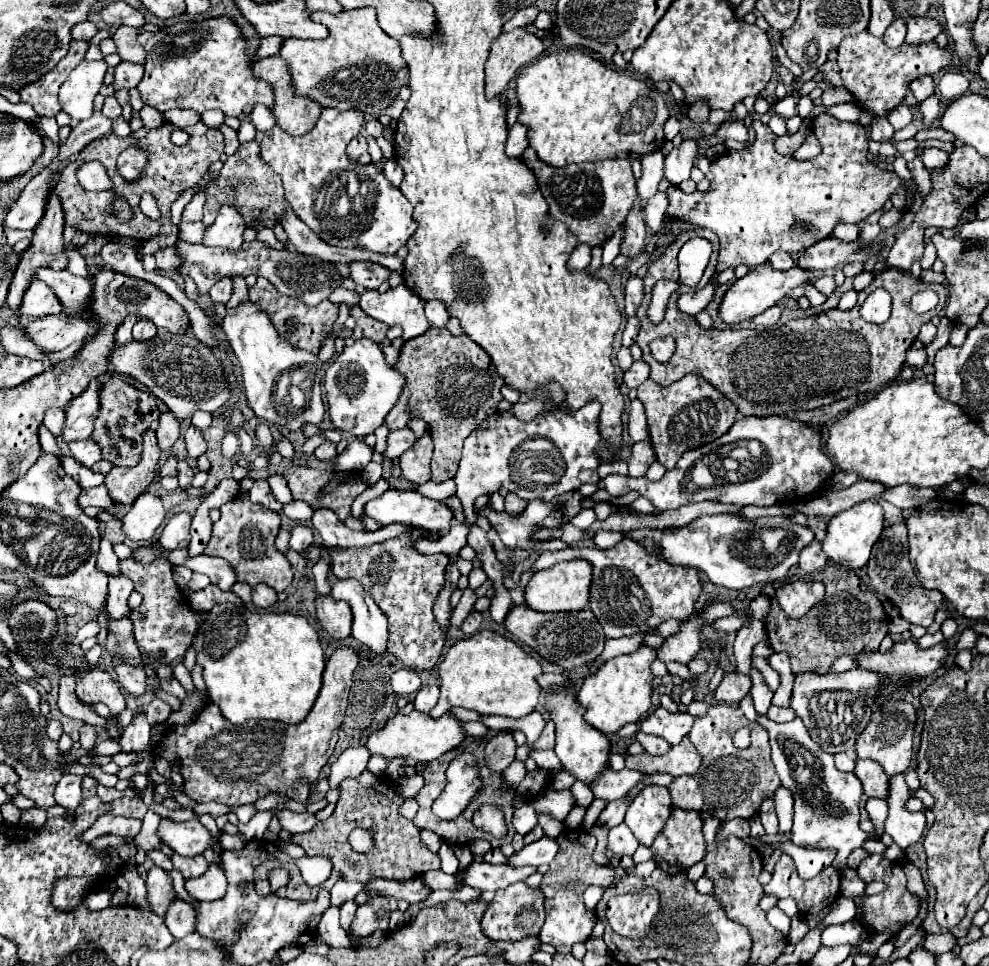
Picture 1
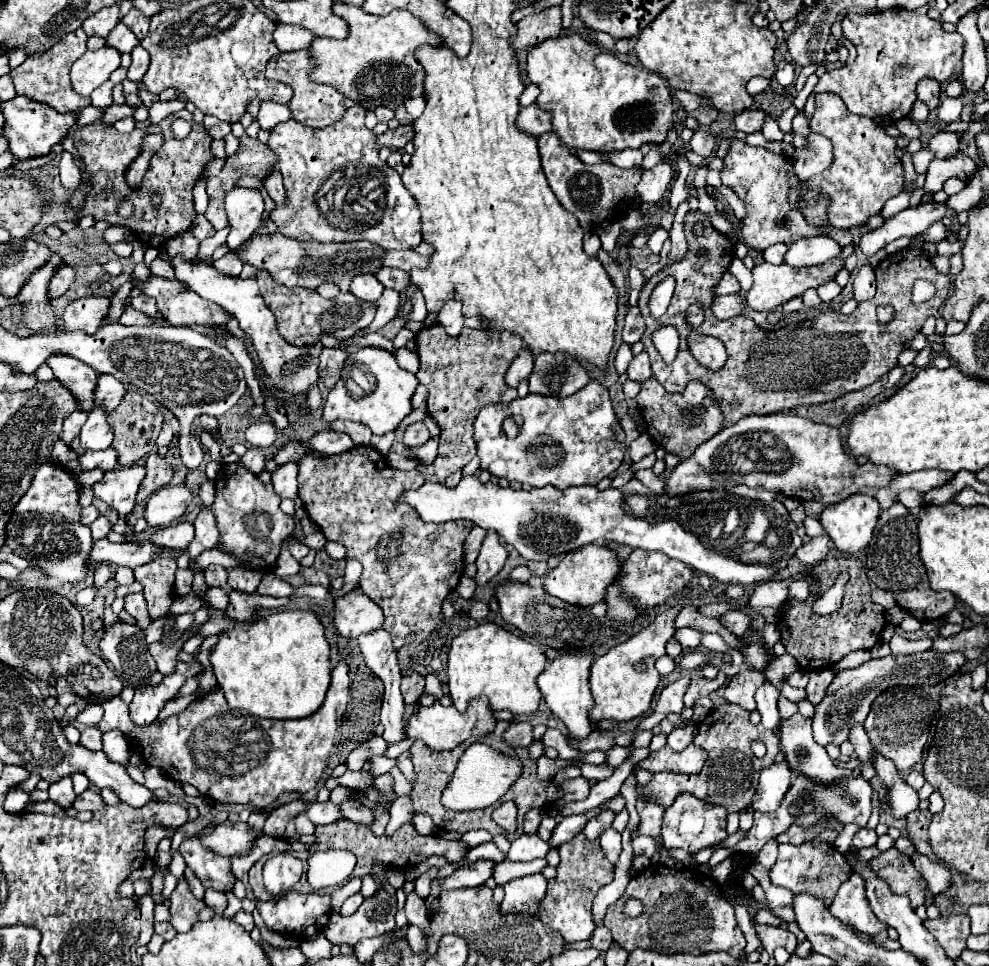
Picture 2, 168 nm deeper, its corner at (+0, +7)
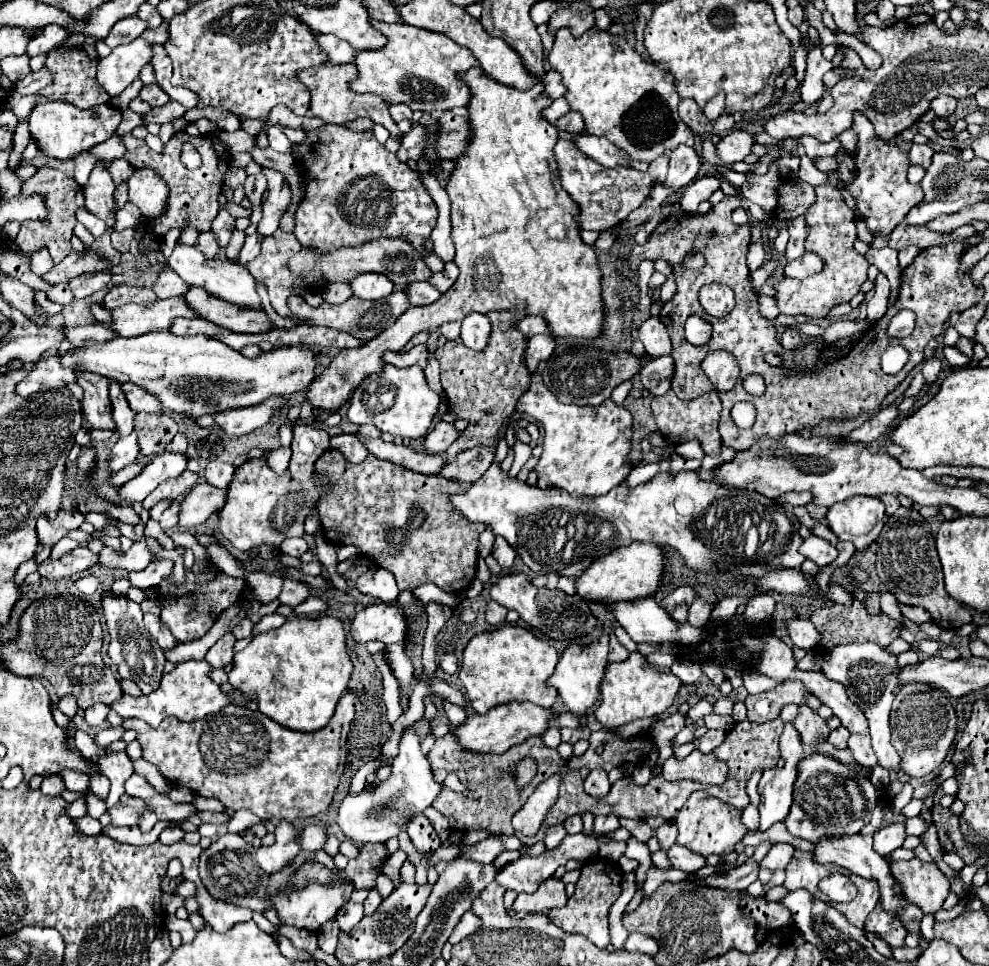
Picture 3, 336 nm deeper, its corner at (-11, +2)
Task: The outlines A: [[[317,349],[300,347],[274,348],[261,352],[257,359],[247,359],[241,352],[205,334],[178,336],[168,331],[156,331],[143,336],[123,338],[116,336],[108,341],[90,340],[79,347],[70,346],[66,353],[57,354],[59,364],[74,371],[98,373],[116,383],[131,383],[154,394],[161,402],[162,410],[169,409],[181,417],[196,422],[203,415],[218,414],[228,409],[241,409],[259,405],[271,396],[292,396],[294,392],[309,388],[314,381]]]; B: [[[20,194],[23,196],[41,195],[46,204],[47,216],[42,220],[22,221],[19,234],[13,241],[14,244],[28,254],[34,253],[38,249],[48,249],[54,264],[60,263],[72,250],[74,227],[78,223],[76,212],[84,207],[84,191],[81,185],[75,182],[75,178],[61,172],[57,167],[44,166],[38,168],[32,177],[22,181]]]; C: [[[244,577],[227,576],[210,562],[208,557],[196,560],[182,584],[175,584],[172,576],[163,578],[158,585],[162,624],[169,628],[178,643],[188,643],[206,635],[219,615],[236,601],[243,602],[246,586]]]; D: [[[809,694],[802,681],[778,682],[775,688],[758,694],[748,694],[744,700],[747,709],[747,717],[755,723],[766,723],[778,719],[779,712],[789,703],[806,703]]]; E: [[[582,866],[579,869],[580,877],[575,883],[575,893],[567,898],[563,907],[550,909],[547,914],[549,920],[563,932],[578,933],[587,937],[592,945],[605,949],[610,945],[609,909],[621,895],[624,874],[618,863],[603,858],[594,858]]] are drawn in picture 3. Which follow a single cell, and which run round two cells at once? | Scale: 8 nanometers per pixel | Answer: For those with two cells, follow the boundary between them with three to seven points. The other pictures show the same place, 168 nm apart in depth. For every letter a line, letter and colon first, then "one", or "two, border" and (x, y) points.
A: one
B: one
C: one
D: one
E: one

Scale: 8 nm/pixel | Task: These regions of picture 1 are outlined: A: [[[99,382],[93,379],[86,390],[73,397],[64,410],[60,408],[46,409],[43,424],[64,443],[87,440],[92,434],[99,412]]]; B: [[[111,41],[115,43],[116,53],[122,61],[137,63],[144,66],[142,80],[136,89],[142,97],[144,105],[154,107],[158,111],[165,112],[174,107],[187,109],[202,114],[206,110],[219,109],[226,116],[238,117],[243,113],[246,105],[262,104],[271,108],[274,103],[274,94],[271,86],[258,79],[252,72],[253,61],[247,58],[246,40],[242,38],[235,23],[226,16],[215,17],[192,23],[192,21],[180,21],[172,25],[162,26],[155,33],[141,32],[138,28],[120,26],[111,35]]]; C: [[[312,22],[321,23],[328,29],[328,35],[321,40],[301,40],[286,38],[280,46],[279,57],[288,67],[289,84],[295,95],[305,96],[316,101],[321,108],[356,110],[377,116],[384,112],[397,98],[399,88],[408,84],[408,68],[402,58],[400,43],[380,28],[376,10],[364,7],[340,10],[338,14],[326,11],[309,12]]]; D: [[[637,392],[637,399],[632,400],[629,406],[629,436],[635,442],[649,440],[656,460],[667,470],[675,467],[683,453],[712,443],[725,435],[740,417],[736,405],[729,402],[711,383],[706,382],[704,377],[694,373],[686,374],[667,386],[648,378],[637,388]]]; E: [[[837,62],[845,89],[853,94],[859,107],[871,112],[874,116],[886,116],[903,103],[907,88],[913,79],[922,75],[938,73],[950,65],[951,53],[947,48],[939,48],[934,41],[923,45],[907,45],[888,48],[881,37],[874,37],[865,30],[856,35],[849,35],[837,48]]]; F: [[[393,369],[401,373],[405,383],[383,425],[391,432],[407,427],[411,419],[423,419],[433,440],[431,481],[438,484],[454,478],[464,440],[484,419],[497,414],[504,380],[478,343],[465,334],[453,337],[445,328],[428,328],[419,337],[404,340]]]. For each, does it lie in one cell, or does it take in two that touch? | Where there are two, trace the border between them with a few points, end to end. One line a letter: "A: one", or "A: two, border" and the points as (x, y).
A: two, border (63, 410), (64, 419), (57, 437)
B: two, border (140, 33), (136, 40), (145, 50), (146, 55), (143, 64)
C: one
D: two, border (637, 397), (645, 410), (649, 439)
E: one
F: one

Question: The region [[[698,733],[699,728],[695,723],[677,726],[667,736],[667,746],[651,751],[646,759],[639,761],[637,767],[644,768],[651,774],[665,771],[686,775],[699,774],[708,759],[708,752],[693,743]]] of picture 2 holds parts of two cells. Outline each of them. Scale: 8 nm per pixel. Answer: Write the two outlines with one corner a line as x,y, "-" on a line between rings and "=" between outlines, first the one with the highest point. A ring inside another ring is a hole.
685,723
685,726
674,729
670,735
667,736
667,746
673,748
675,751
682,751
693,744
695,736
699,733
698,726
694,723
=
694,743
682,751
675,751
670,746
661,750
651,751
644,760
639,761
637,767
644,768
651,774
660,772
675,772
677,774
695,775
703,770
708,759
708,752

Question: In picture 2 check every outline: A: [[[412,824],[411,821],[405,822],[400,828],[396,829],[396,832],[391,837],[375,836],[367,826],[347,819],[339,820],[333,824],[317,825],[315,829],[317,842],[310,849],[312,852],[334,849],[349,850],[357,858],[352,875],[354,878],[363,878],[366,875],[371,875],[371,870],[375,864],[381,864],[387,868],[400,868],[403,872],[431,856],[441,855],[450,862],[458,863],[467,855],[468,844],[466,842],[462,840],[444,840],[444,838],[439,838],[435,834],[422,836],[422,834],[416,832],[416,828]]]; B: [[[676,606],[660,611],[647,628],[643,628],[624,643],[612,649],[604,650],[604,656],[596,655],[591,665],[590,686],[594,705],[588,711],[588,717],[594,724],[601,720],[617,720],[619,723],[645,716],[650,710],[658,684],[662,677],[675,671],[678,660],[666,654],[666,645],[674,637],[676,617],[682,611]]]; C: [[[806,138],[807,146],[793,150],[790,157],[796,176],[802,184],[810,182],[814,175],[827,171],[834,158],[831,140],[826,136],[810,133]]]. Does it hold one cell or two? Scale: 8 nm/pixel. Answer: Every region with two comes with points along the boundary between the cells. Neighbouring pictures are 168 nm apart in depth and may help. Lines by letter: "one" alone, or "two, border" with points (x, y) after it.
A: one
B: two, border (665, 654), (653, 664), (661, 677)
C: one

